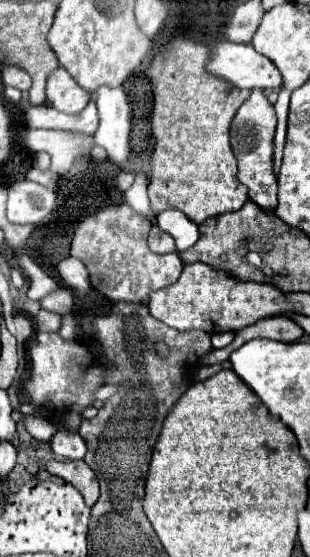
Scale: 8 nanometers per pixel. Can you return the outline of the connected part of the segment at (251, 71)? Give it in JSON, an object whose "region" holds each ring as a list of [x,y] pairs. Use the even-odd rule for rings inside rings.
{"region":[[[219,42],[211,48],[211,60],[207,64],[211,74],[231,82],[237,88],[261,88],[277,90],[283,86],[281,72],[251,44]]]}

